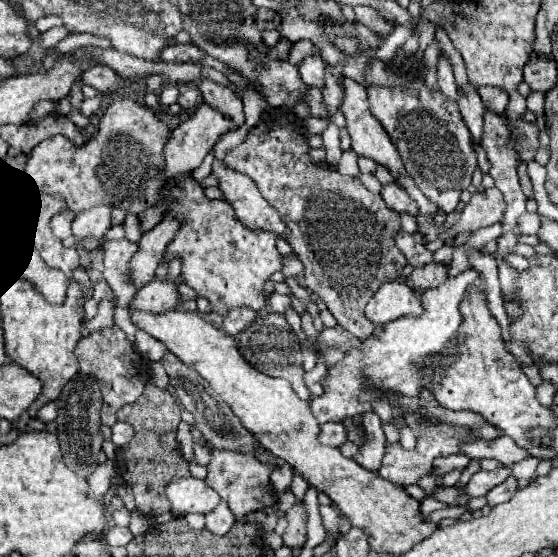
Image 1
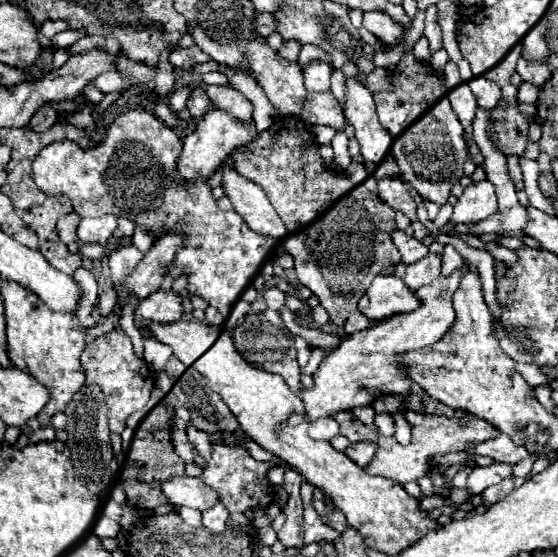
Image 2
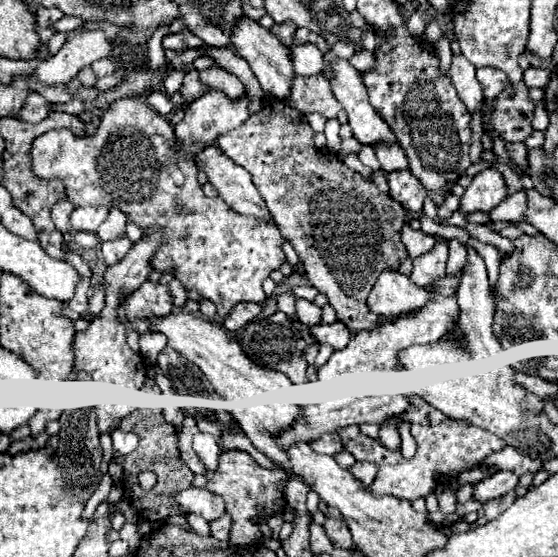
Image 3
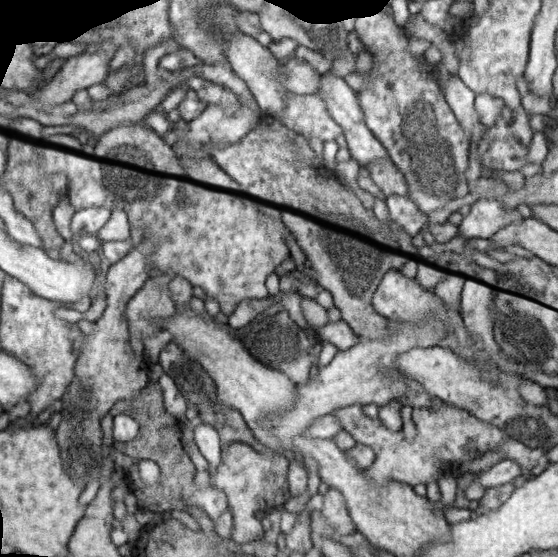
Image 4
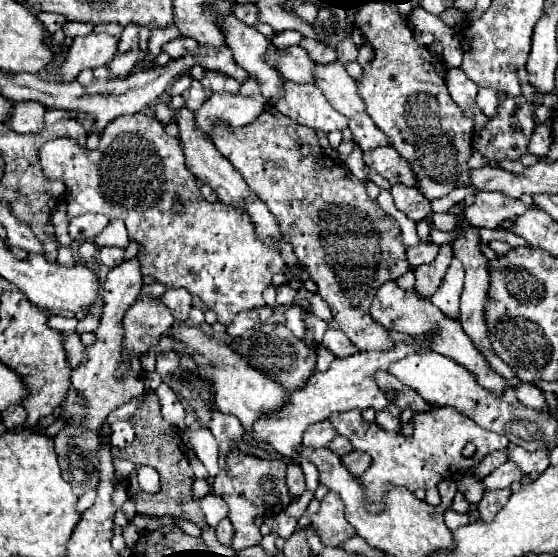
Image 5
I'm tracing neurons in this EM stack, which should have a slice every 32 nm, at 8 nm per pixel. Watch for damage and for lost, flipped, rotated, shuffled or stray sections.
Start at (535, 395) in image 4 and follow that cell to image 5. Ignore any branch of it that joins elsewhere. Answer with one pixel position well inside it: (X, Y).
(531, 396)

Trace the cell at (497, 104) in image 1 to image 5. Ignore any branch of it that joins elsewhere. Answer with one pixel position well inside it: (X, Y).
(487, 99)

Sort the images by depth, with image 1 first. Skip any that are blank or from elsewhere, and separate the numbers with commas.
1, 2, 3, 4, 5

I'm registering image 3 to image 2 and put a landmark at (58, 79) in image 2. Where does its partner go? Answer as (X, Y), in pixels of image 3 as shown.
(52, 67)

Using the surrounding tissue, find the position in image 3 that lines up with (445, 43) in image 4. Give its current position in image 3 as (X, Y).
(446, 19)

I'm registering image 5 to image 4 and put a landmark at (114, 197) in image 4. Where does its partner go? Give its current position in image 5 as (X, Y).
(112, 204)

